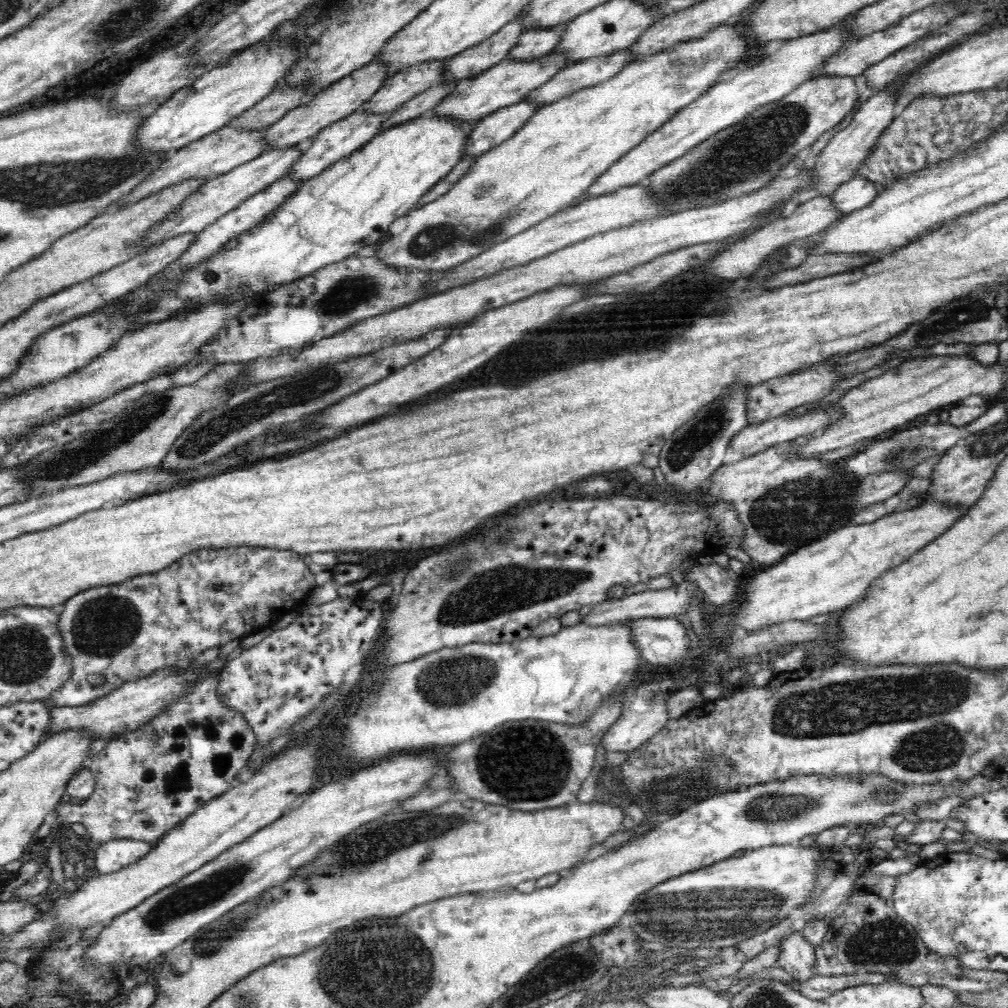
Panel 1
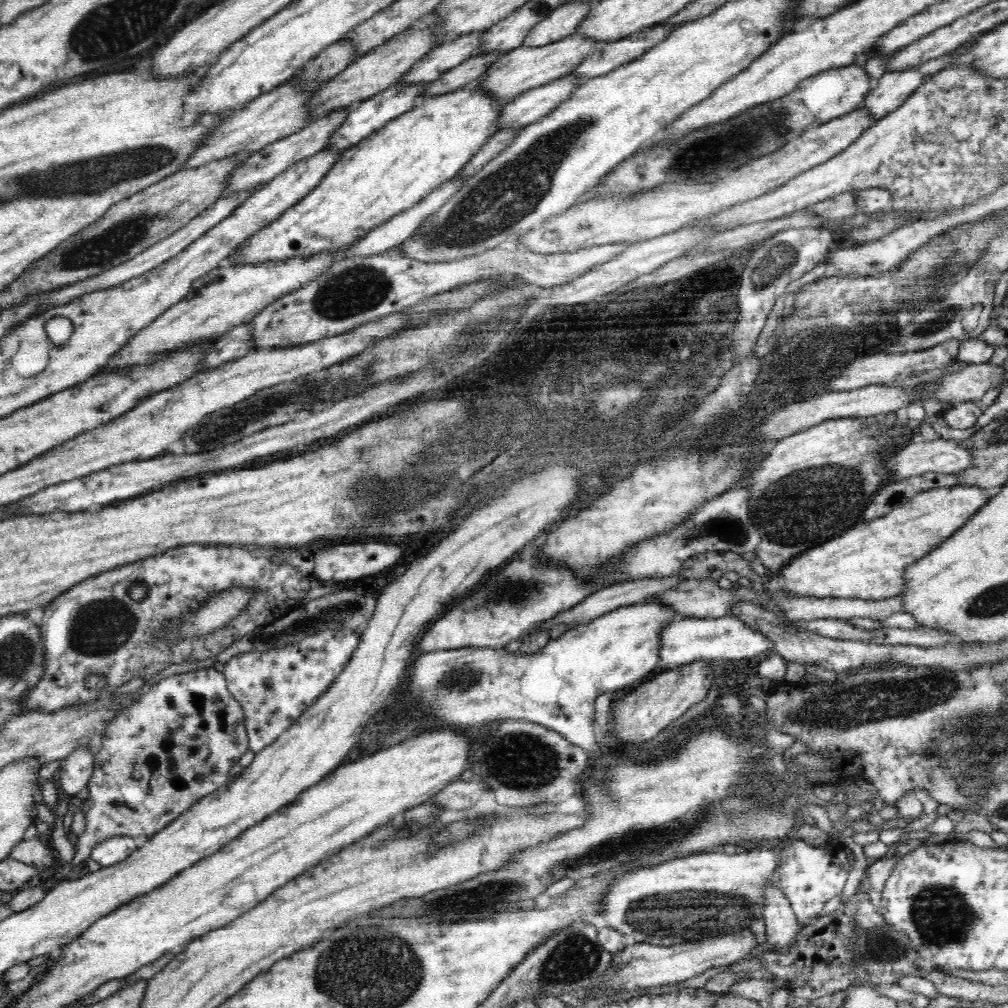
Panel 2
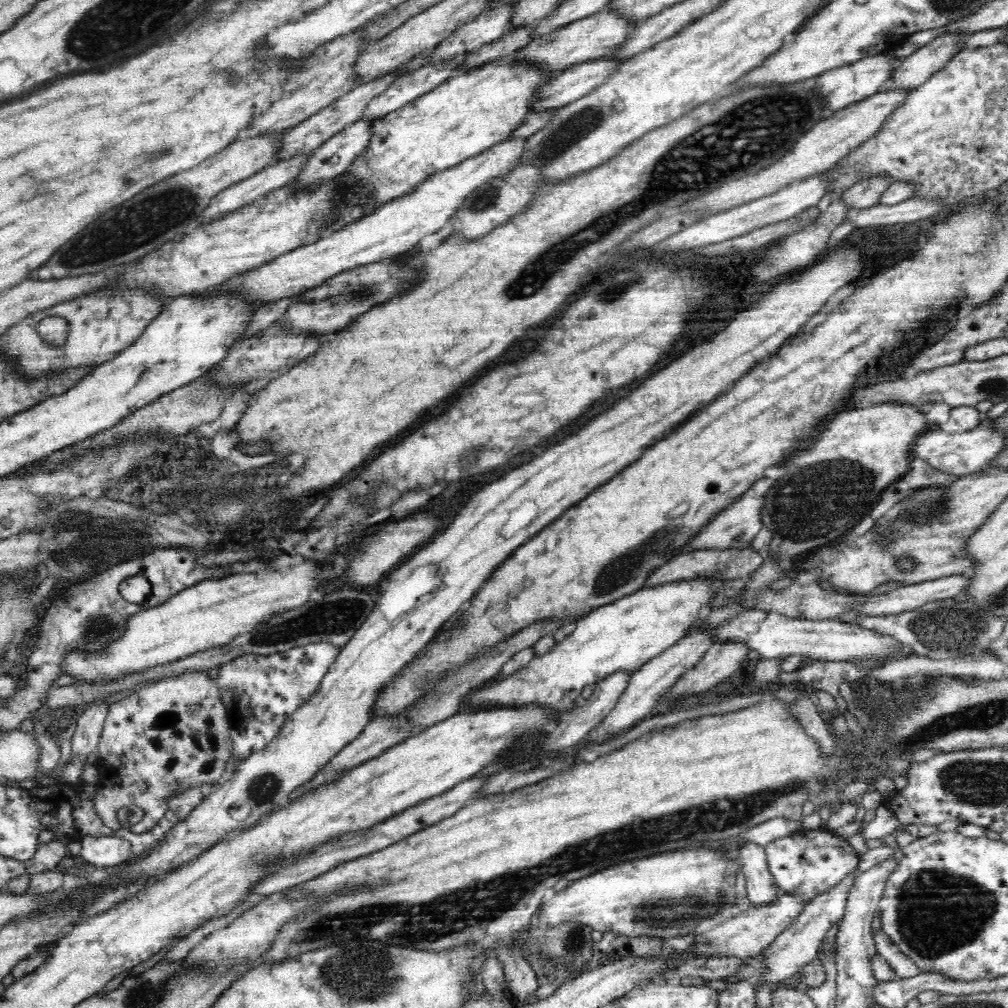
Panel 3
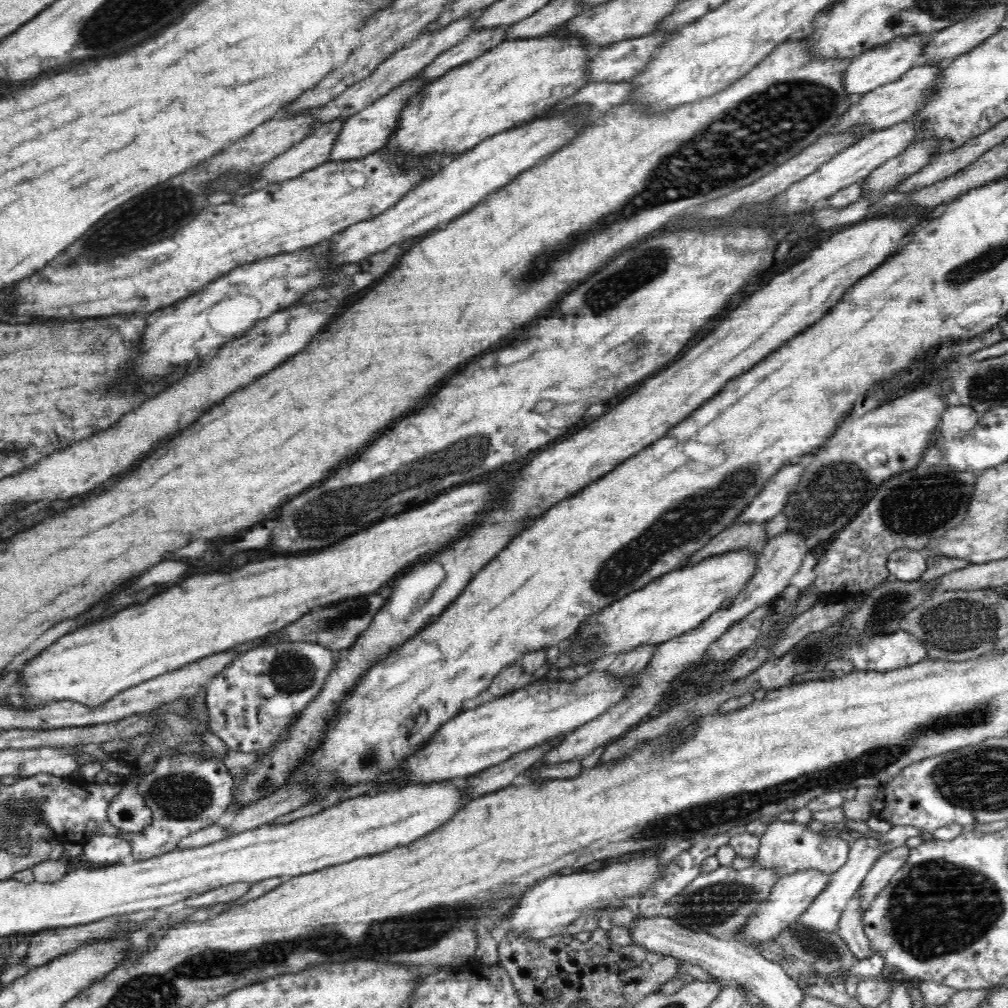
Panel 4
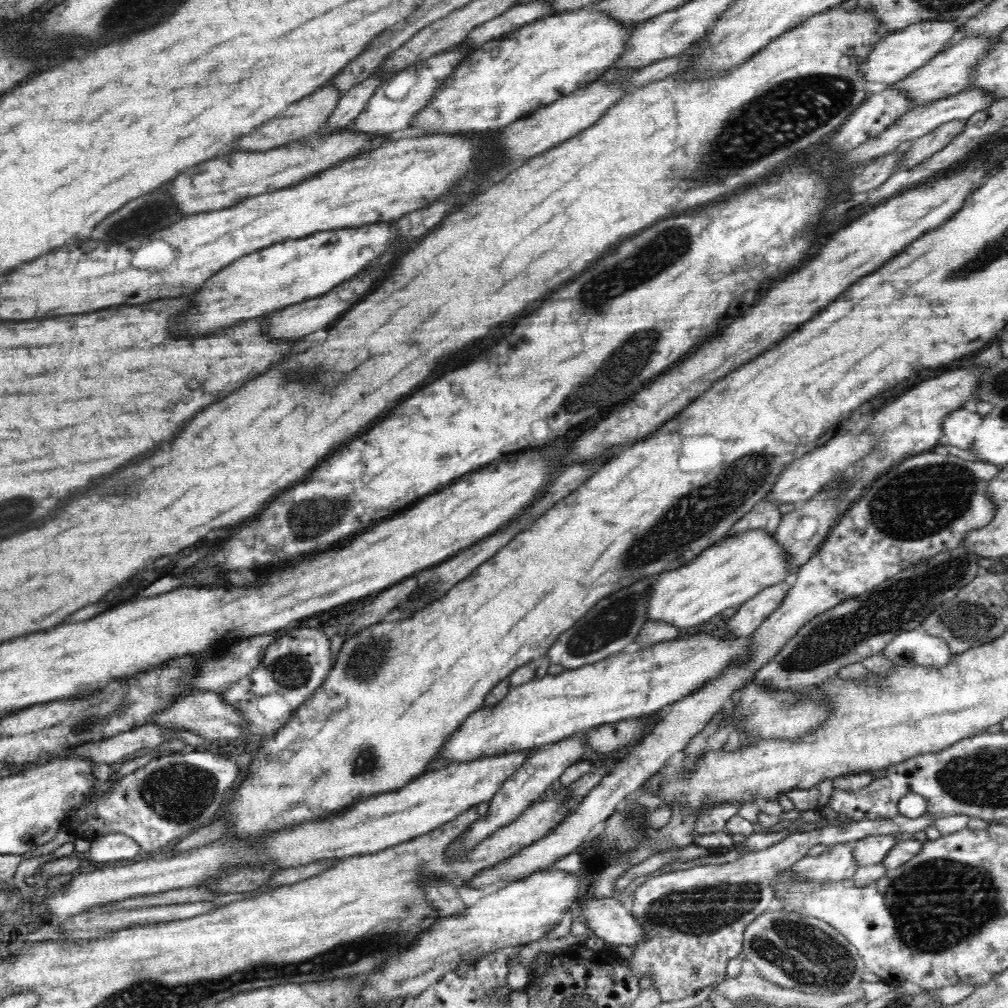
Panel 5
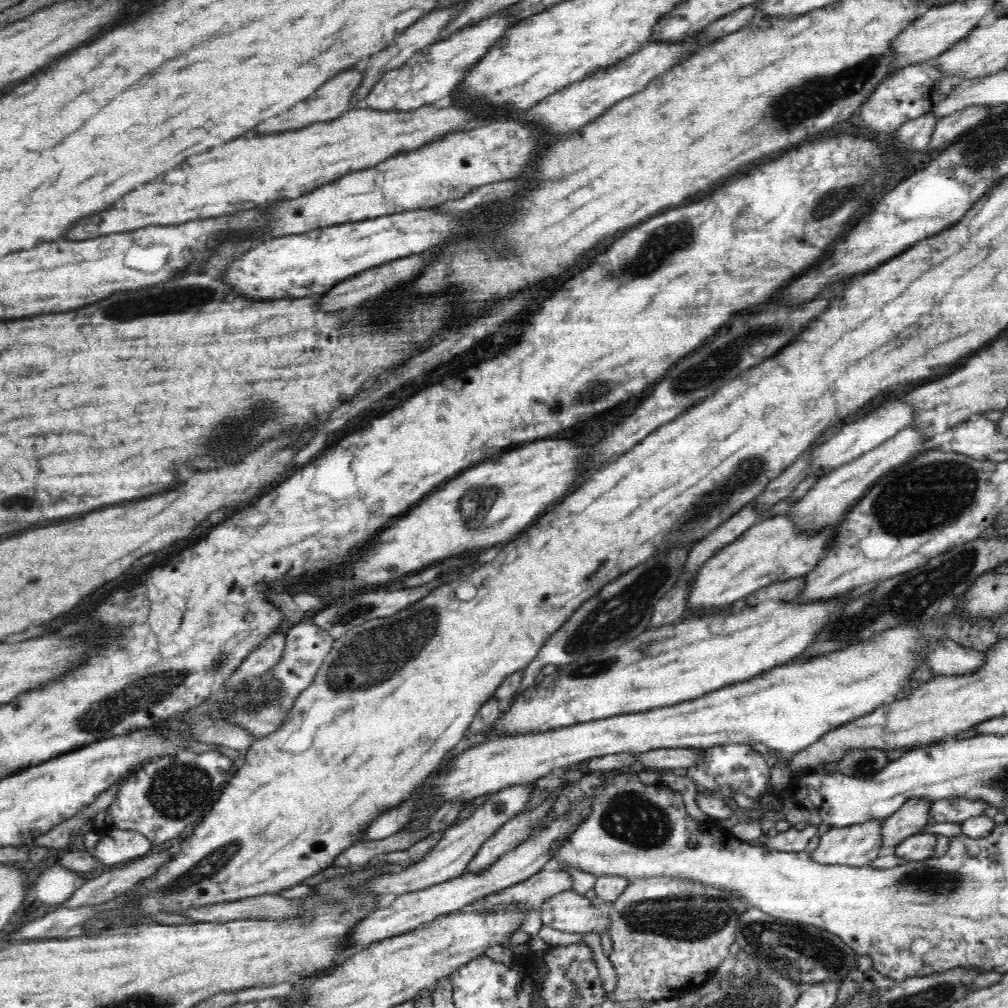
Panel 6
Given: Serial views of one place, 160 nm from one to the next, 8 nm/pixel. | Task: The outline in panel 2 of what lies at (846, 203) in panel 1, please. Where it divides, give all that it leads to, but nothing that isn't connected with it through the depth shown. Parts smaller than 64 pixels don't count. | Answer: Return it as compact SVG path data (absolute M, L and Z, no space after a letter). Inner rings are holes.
M868 188L856 191L856 211L850 217L850 226L862 226L870 216L892 208L892 193L883 188Z

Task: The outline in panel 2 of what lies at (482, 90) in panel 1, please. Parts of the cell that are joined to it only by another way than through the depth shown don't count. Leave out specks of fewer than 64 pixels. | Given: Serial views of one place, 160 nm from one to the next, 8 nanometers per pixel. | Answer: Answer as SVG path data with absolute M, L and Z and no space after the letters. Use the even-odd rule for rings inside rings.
M574 31L562 40L544 46L528 47L522 44L494 60L481 78L482 84L480 85L488 93L492 93L500 104L508 103L527 90L548 84L548 82L572 72L576 66L580 66L592 54L596 44L599 44L596 39L584 37L580 31Z

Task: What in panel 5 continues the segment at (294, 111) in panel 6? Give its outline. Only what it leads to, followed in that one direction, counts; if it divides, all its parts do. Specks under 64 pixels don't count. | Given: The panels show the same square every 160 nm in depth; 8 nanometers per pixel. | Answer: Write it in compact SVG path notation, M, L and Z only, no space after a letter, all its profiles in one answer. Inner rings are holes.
M332 84L324 86L322 90L316 90L316 92L300 100L300 102L292 104L290 108L286 108L282 112L282 116L276 116L276 118L264 122L260 128L254 128L256 132L250 132L248 136L244 136L240 140L238 148L246 148L246 151L266 152L268 149L276 148L292 141L302 140L302 138L308 138L308 136L316 134L325 126L328 118L330 118L330 114L334 112L339 97L340 91Z

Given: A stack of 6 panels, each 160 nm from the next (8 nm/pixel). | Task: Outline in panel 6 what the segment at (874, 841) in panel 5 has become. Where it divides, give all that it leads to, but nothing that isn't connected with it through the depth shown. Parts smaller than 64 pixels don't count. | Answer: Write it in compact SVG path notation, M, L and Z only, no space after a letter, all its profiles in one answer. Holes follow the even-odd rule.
M924 797L906 799L903 805L892 816L882 821L883 845L880 857L895 853L895 848L909 836L920 833L926 826L930 801Z

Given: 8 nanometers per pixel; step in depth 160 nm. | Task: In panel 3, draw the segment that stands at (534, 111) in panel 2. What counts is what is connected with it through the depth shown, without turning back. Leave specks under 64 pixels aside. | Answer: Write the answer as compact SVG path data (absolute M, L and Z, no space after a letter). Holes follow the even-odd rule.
M608 56L568 67L540 86L538 94L532 98L530 111L558 110L586 96L600 84L604 84L608 76L612 76L612 72L616 72L618 66L625 61Z

